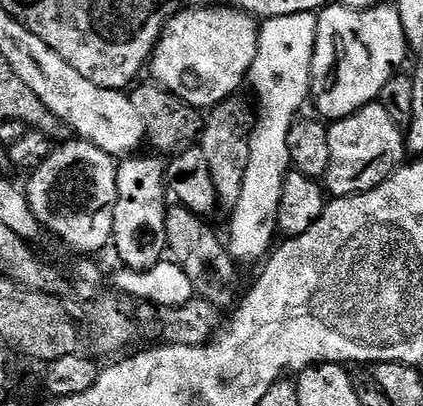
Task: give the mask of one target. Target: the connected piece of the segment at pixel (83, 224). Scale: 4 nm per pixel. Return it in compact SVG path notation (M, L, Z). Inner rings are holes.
M79 137L73 140L73 143L61 142L42 161L42 165L38 165L31 172L32 180L26 183L26 194L30 209L45 232L53 231L72 251L92 253L88 251L100 251L104 246L107 248L112 241L114 205L118 201L118 181L116 180L118 163L113 155L98 149L98 145L87 143L85 139Z

